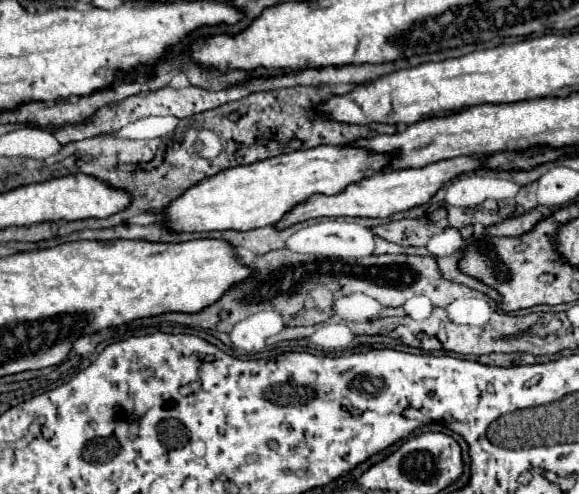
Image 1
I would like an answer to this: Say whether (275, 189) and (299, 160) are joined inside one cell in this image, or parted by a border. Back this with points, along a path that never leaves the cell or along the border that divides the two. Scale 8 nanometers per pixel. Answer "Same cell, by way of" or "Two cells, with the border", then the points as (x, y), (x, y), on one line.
Same cell, by way of (286, 176)

